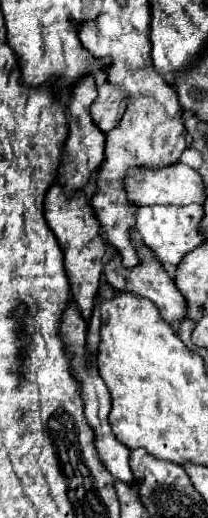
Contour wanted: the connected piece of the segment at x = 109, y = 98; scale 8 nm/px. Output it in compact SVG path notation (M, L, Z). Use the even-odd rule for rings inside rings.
M107 82L101 84L97 92L99 92L99 96L95 98L95 102L91 106L91 114L93 114L93 122L97 122L99 130L103 134L107 134L115 126L119 126L119 122L125 114L127 102L125 102L125 96L115 86L109 86Z

